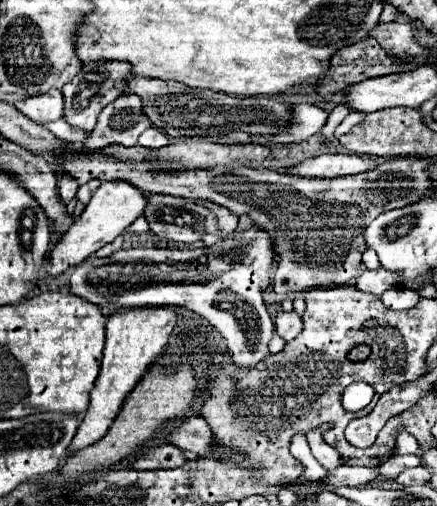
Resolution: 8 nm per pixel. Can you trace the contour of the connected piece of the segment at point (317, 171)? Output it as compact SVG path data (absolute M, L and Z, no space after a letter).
M336 152L336 154L320 154L298 166L288 168L286 172L292 172L296 176L308 176L308 178L336 178L336 176L346 176L346 174L360 174L382 162L384 158L380 156L374 158L366 154Z

